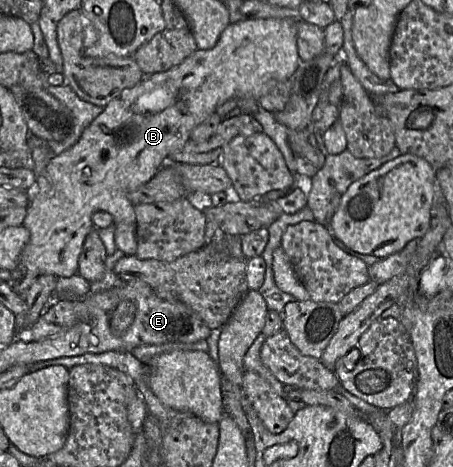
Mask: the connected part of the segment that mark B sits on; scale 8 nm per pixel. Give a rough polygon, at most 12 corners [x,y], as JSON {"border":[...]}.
{"border":[[295,19],[230,23],[145,75],[36,176],[20,268],[78,274],[92,215],[132,191],[232,98],[300,64]]}

